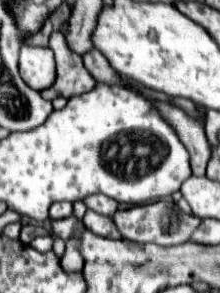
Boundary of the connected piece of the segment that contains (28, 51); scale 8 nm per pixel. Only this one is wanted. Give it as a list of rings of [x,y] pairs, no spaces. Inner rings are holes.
[[[23,44],[21,58],[19,58],[19,72],[29,88],[33,88],[37,92],[51,88],[53,80],[55,80],[53,50]]]

